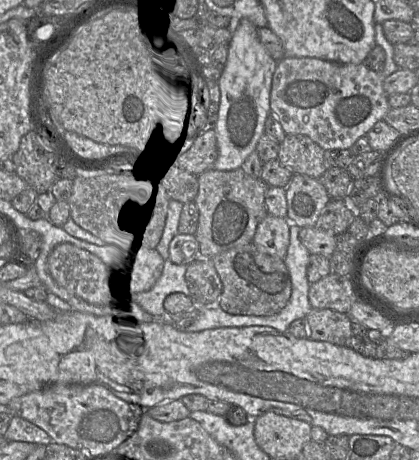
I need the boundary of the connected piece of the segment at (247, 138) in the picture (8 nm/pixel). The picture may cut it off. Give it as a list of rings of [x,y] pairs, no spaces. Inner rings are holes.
[[[247,18],[235,26],[228,43],[227,60],[218,79],[220,103],[215,124],[217,158],[213,169],[232,171],[241,168],[248,156],[256,150],[265,132],[265,121],[270,110],[272,77],[277,61],[260,42],[257,27]]]

